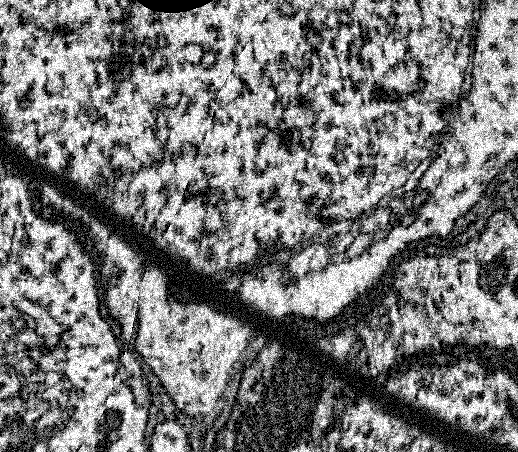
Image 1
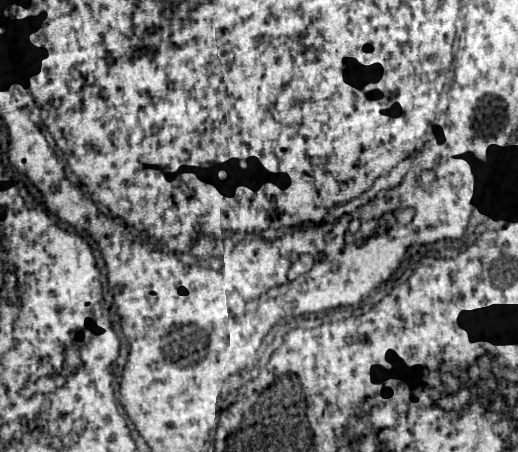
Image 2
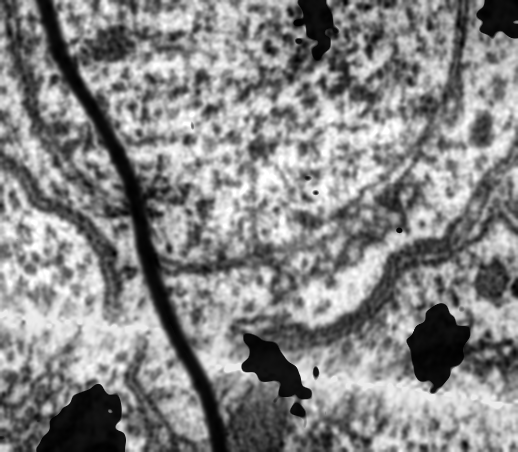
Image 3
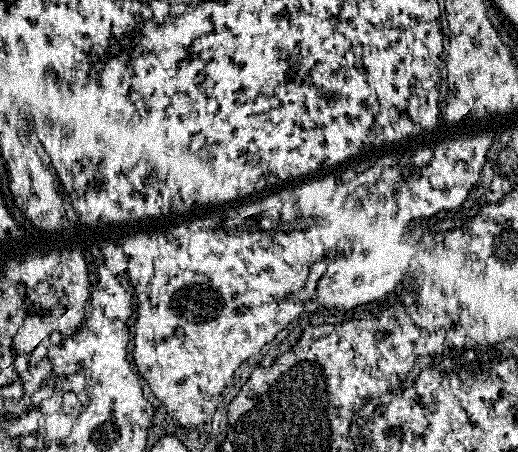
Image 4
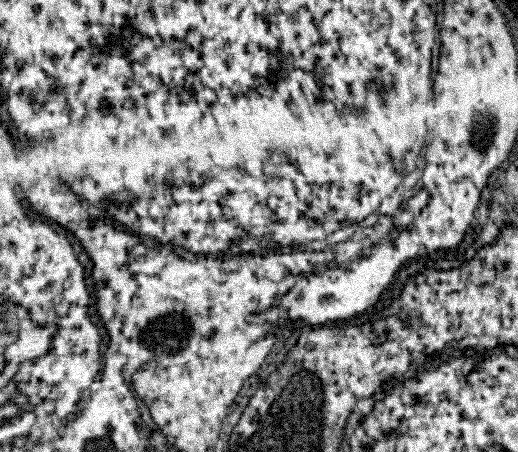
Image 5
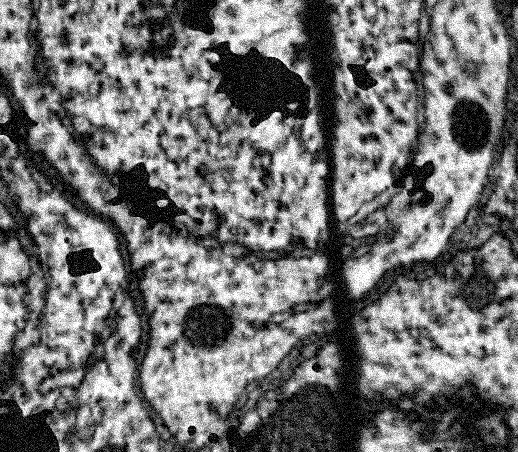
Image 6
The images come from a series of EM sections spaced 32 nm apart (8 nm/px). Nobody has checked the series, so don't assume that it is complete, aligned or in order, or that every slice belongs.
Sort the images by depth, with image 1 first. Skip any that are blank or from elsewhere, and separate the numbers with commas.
1, 3, 5, 4, 2, 6

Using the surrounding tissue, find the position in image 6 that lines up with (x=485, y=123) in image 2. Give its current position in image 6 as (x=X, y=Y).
(x=468, y=134)

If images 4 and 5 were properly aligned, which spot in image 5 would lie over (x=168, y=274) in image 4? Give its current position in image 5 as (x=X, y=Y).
(x=146, y=306)

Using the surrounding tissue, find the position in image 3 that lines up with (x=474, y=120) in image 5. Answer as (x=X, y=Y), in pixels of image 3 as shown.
(x=476, y=122)

